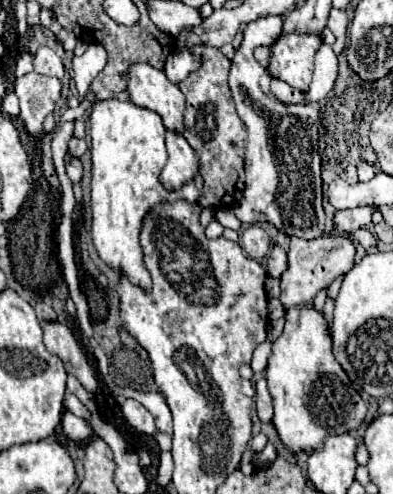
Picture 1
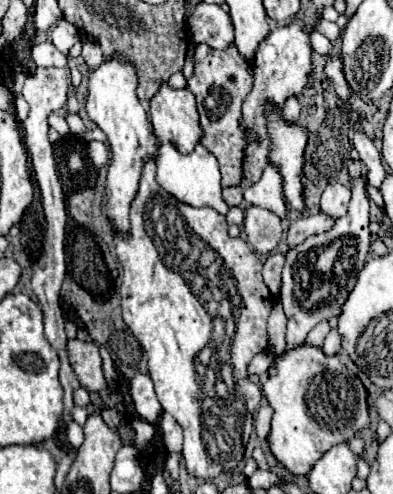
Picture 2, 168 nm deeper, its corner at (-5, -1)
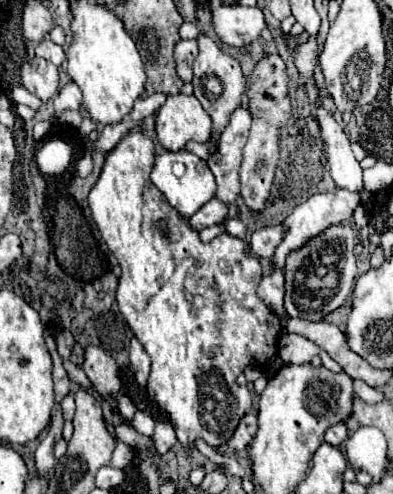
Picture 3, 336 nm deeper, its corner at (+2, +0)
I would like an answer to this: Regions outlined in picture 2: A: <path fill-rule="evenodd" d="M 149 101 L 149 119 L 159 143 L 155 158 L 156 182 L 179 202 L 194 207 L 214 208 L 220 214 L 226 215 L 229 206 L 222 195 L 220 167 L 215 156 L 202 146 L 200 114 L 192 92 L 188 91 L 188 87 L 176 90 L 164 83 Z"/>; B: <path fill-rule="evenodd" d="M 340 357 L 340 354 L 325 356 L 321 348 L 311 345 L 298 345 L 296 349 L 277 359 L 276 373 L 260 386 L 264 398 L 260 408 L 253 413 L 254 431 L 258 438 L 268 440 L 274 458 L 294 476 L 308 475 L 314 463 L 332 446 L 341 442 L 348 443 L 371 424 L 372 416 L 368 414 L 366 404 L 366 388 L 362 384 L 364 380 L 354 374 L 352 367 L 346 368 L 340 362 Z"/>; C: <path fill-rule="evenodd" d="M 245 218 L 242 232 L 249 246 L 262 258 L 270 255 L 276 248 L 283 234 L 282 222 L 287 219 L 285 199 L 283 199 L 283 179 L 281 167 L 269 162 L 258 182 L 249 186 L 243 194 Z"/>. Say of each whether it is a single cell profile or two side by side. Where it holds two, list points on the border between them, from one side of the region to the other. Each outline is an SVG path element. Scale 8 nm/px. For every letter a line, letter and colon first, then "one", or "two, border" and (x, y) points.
A: two, border (201, 143), (189, 152), (181, 152), (170, 141), (159, 145)
B: two, border (264, 397), (272, 410), (267, 438)
C: two, border (244, 206), (256, 203), (271, 209), (283, 219)

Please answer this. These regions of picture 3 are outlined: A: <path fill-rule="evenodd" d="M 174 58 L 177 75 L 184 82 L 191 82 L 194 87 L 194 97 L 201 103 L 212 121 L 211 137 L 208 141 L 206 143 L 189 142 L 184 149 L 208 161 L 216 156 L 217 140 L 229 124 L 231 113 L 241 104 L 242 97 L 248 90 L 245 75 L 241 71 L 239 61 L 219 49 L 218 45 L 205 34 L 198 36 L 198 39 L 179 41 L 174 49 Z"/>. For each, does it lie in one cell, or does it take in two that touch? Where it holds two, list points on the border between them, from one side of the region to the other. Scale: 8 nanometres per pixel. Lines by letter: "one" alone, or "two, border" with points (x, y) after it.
A: two, border (196, 39), (198, 50), (192, 62), (193, 73), (191, 81)

